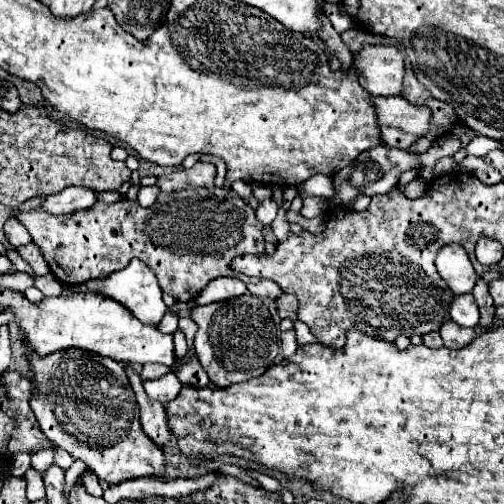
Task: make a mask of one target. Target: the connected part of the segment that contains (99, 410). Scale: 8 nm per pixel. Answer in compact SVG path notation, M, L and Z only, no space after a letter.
M23 340L25 352L31 366L31 382L35 386L35 396L31 400L33 414L43 430L43 434L59 448L67 450L75 460L87 464L101 480L109 484L119 484L123 480L141 476L161 476L165 470L165 458L161 448L143 432L139 422L139 406L135 394L129 386L125 366L113 358L105 358L81 348L65 348L47 356L39 356L29 342Z

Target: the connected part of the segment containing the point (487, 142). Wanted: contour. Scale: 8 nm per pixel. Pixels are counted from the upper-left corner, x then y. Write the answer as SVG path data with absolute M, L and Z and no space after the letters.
M476 136L466 147L464 147L468 155L474 156L485 156L488 152L499 148L500 142L486 136Z

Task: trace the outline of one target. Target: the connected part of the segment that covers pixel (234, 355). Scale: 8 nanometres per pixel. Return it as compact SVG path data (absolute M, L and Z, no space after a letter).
M253 294L235 296L227 302L195 306L191 318L199 324L195 334L197 358L217 388L227 388L231 384L261 376L279 352L279 328L275 326L263 300Z

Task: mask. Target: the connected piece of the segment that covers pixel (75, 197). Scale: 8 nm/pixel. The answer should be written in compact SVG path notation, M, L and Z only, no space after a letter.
M65 188L59 194L51 194L43 200L39 210L49 212L49 214L69 214L75 210L85 210L95 204L95 192L89 188Z

